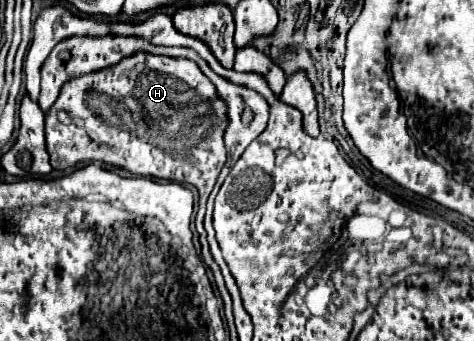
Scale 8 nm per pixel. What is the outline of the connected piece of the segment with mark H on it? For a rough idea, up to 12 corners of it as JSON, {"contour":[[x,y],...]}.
{"contour":[[136,53],[70,79],[50,165],[190,183],[226,163],[194,61]]}

